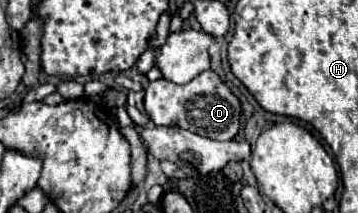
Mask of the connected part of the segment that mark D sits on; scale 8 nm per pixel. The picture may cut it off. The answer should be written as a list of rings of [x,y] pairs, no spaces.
[[[204,71],[184,85],[176,85],[168,79],[150,81],[144,89],[144,111],[154,125],[178,125],[216,141],[234,139],[240,131],[240,101],[214,71]]]

